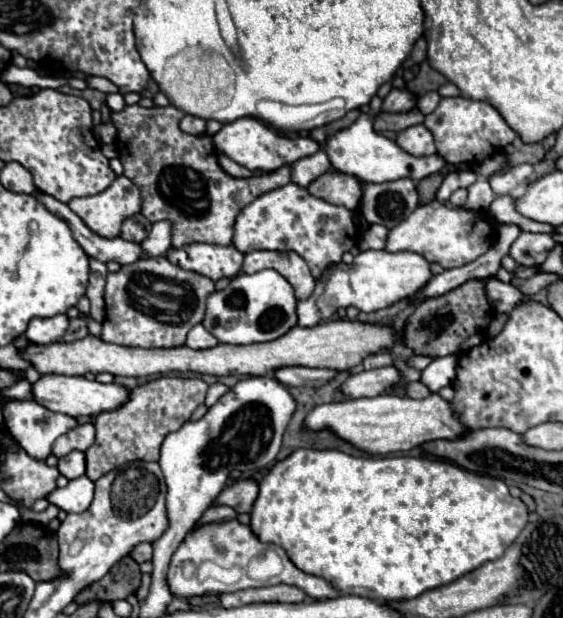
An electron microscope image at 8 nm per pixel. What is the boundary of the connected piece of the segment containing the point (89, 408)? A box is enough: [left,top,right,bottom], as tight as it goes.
[32,375,130,417]

